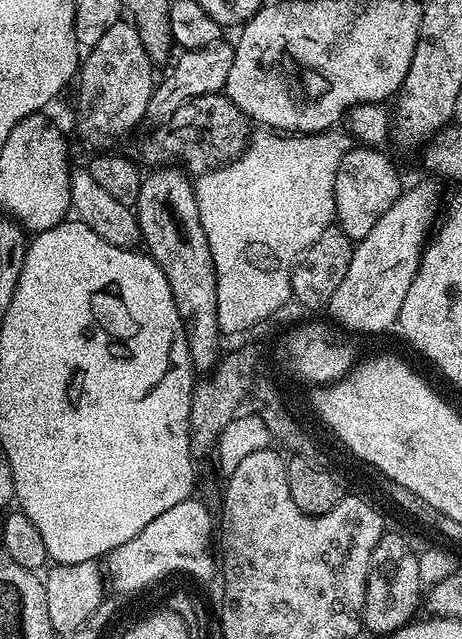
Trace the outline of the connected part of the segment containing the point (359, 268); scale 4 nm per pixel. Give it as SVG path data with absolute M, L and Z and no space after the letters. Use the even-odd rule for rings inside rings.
M420 183L417 187L401 190L398 201L382 215L366 237L352 248L350 269L342 277L342 285L334 289L326 308L348 331L361 331L364 335L380 335L397 326L402 301L410 281L418 273L420 259L437 218L436 206L442 203L442 195L432 183ZM436 215L436 216L435 216ZM432 218L433 223L432 223Z

